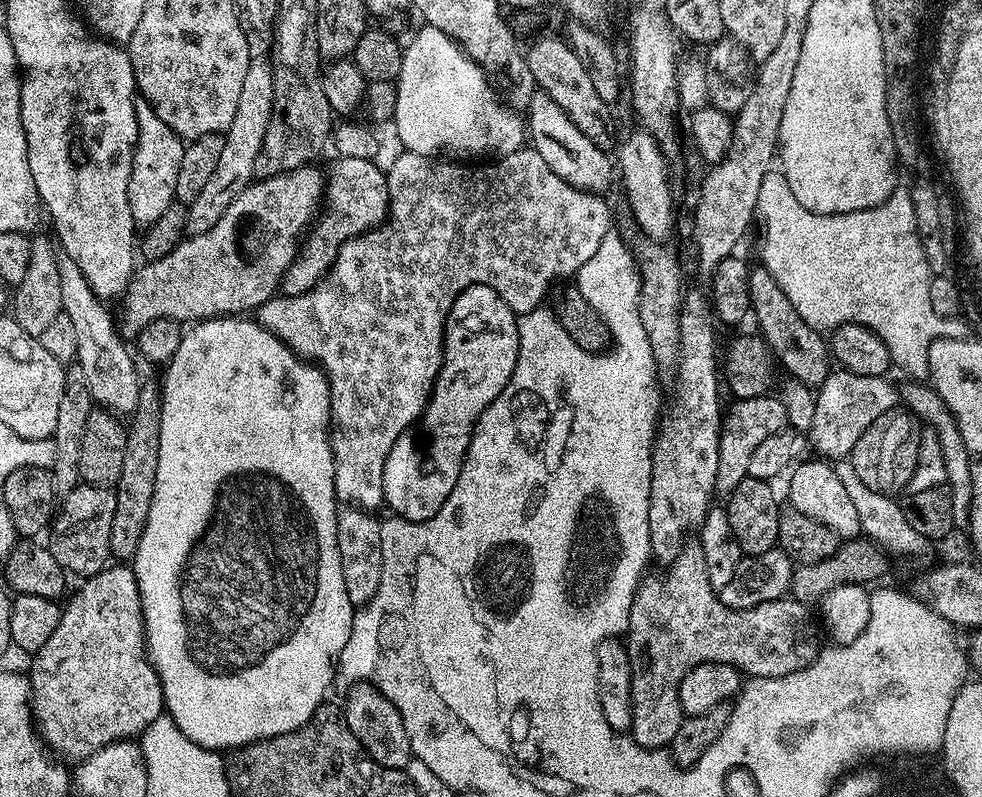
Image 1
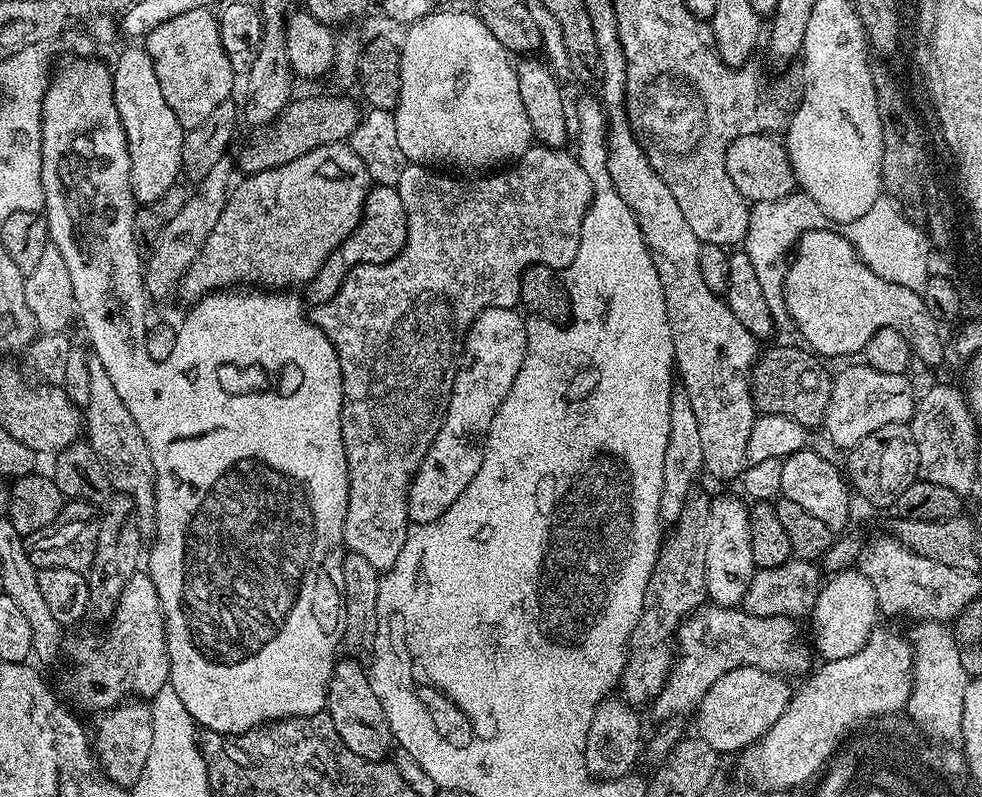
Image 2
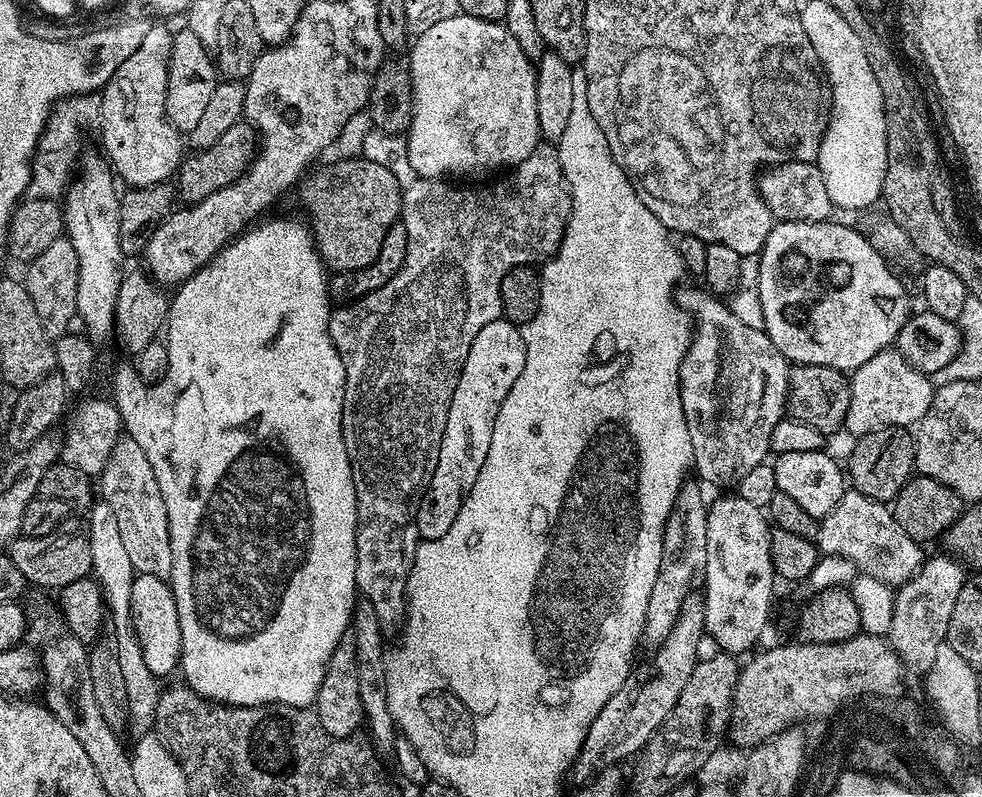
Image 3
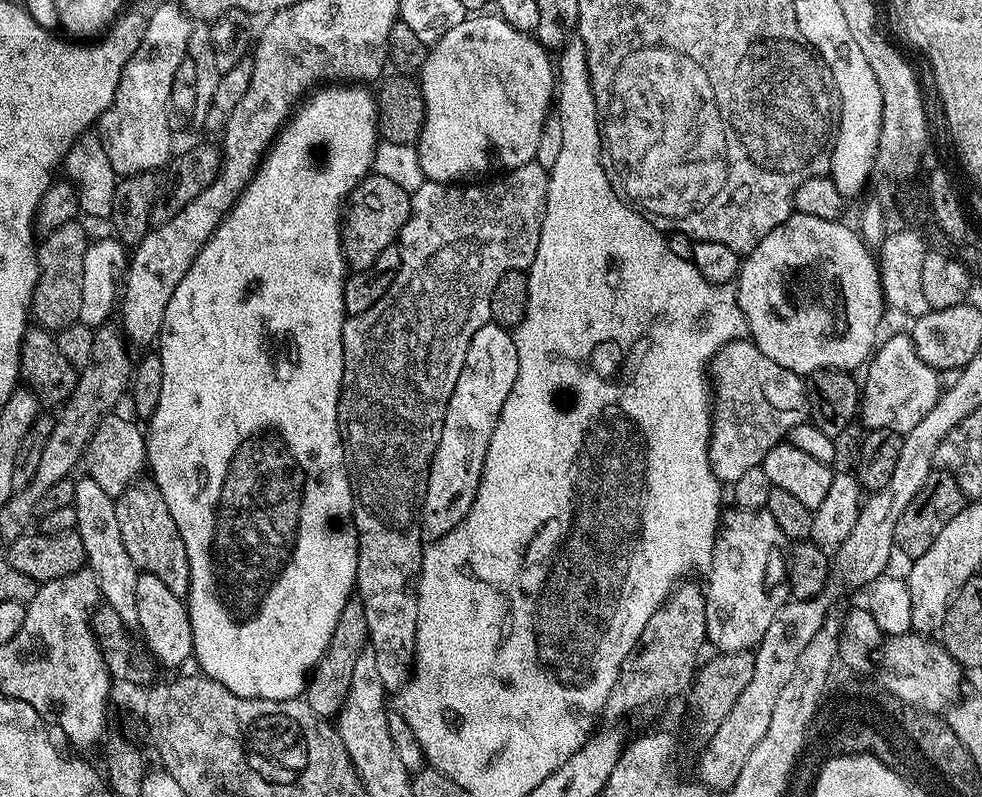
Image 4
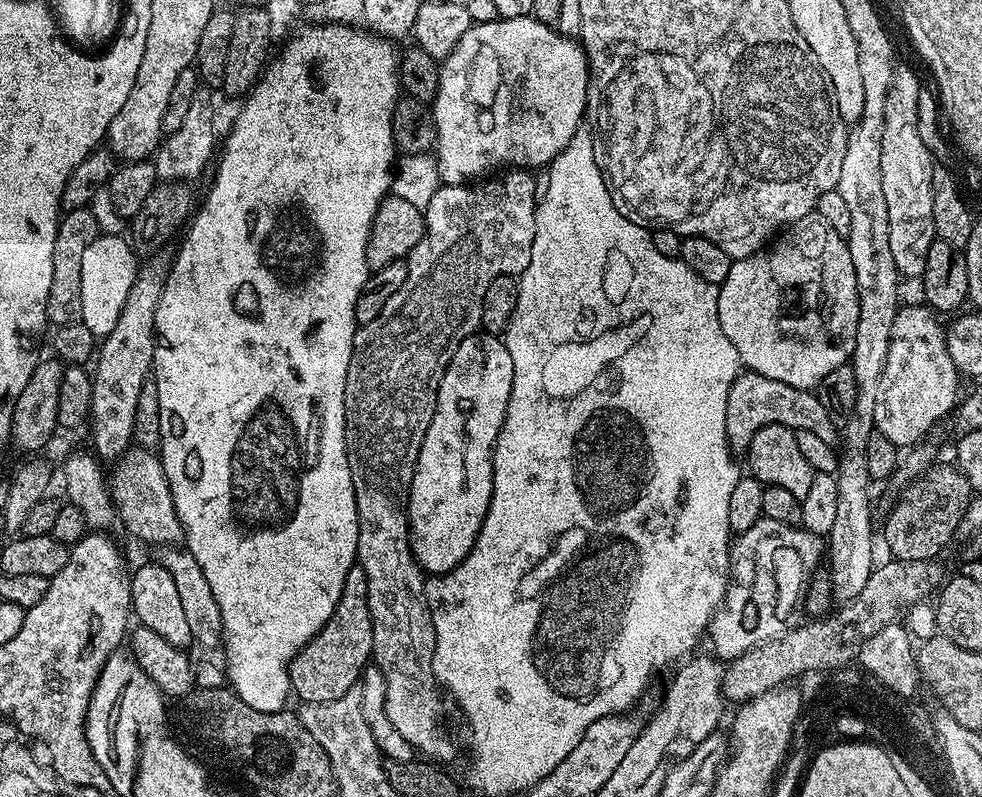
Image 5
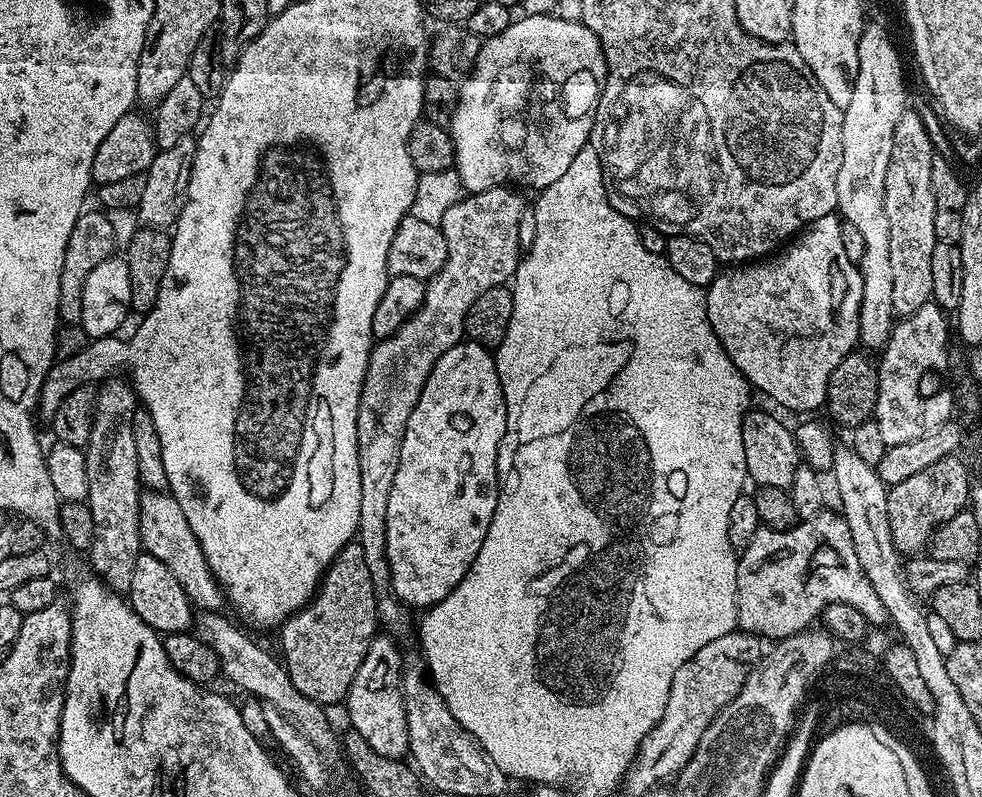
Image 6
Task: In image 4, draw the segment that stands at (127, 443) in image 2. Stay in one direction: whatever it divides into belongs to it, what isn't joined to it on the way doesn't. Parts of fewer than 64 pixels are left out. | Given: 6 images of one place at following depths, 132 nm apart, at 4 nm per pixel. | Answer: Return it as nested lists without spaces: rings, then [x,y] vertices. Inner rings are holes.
[[[148,478],[137,480],[116,500],[116,513],[118,530],[122,530],[122,544],[126,546],[126,554],[130,554],[130,562],[134,562],[140,572],[154,574],[166,582],[179,598],[187,597],[189,559],[186,546],[182,534],[178,534],[178,526],[174,526],[174,518],[170,518],[170,506],[166,506],[166,498],[162,498],[156,483]]]

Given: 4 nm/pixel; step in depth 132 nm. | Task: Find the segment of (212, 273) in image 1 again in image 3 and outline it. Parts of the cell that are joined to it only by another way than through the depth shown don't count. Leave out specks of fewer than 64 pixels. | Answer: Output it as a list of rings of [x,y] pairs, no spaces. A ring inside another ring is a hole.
[[[363,158],[323,164],[313,167],[298,184],[316,251],[325,269],[333,273],[362,270],[380,257],[390,226],[401,219],[400,183],[386,166]]]

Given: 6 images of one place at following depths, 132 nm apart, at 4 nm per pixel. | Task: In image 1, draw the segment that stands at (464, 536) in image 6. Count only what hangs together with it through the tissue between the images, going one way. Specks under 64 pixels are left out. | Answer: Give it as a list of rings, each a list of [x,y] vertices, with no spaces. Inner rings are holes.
[[[475,284],[462,290],[462,294],[454,298],[454,306],[450,306],[450,314],[444,323],[444,361],[432,386],[428,405],[418,421],[420,433],[416,437],[412,437],[412,434],[400,436],[386,458],[386,470],[382,470],[384,503],[389,513],[410,522],[422,522],[434,518],[434,514],[442,510],[442,502],[450,498],[450,490],[454,490],[454,482],[458,482],[458,474],[464,459],[468,457],[468,447],[482,410],[486,410],[486,406],[490,406],[490,402],[494,402],[502,390],[506,390],[517,362],[517,313],[506,306],[503,298],[490,286]]]

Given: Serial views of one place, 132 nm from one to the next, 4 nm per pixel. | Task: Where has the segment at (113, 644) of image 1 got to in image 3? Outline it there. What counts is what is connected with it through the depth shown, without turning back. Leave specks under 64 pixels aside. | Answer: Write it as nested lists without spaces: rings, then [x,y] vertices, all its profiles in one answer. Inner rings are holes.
[[[153,574],[137,575],[130,590],[130,610],[146,666],[150,666],[150,670],[154,670],[154,674],[161,678],[167,678],[172,671],[175,673],[180,666],[182,626],[178,626],[178,602],[174,602],[171,583]]]

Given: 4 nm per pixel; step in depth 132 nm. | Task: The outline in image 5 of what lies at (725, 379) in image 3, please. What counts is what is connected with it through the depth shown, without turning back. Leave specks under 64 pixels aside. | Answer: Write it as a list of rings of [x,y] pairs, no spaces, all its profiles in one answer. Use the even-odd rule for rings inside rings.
[[[741,371],[728,391],[726,402],[726,434],[728,443],[733,449],[747,449],[748,443],[754,438],[762,426],[781,424],[796,432],[810,430],[822,438],[822,442],[835,445],[838,440],[838,428],[826,414],[822,402],[816,397],[815,391],[806,388],[786,386],[786,382],[778,382],[774,378],[766,378],[757,372]]]

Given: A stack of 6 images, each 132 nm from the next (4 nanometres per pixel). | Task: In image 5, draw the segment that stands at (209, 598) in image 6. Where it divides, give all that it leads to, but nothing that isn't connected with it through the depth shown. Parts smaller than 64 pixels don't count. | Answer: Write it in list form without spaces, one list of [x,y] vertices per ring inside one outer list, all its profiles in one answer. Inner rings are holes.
[[[132,446],[115,461],[114,467],[116,469],[110,472],[110,491],[119,523],[124,523],[130,535],[146,540],[151,546],[175,545],[175,540],[183,537],[184,527],[176,517],[174,498],[170,494],[159,455],[147,448]]]

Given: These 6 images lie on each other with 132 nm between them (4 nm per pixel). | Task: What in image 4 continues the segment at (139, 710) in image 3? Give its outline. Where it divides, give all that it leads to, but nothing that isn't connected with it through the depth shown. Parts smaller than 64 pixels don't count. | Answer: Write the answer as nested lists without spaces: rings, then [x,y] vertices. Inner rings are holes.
[[[87,478],[77,479],[75,486],[74,502],[72,503],[72,507],[76,509],[76,527],[74,531],[82,538],[84,558],[87,567],[91,568],[98,578],[103,603],[108,604],[110,610],[114,610],[114,614],[118,614],[118,618],[122,618],[122,622],[129,630],[139,629],[138,578],[140,577],[140,572],[134,562],[130,562],[130,554],[126,554],[126,546],[122,544],[122,530],[118,530],[116,500],[110,494],[106,494],[106,490],[102,490],[102,486],[98,486],[98,482],[94,482],[93,480]]]

